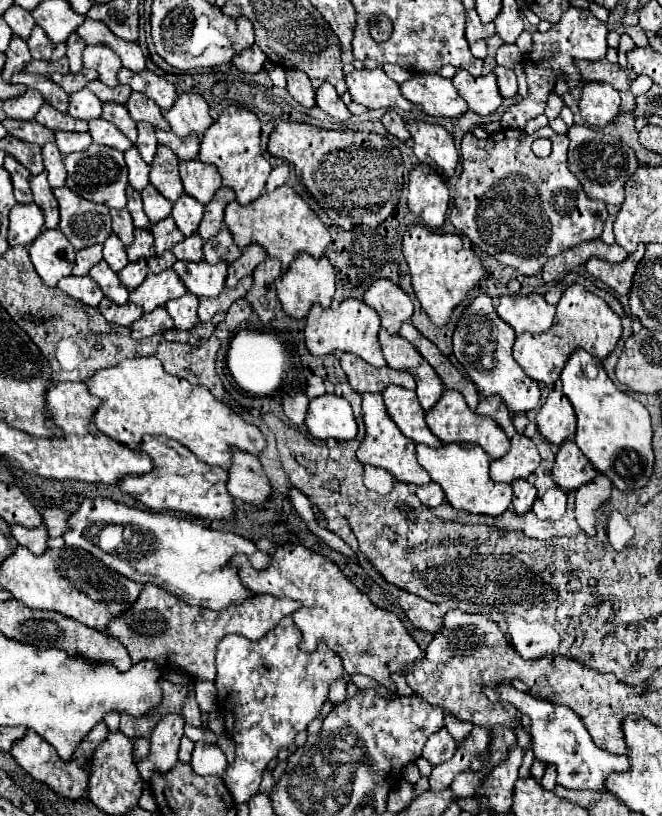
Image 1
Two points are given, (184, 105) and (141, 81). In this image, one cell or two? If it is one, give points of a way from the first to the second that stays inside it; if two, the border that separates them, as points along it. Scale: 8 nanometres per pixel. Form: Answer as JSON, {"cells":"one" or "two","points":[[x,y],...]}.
{"cells":"two","points":[[162,113],[167,113],[167,110],[173,107],[175,100],[178,98],[178,95]]}

